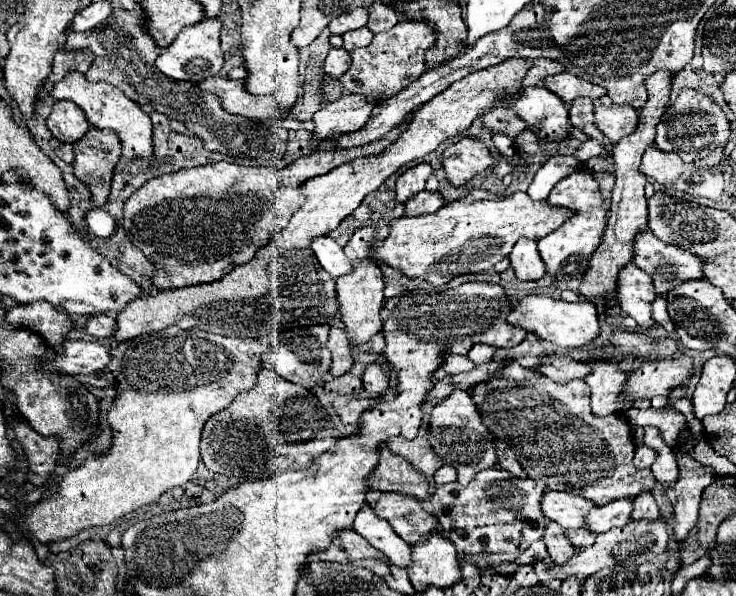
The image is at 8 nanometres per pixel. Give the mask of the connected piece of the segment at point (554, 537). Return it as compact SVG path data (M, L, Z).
M555 522L545 526L543 544L547 546L547 552L549 552L551 560L557 562L557 564L563 564L563 560L569 560L575 552L571 542L563 534L563 528L559 528L559 524L555 524Z

